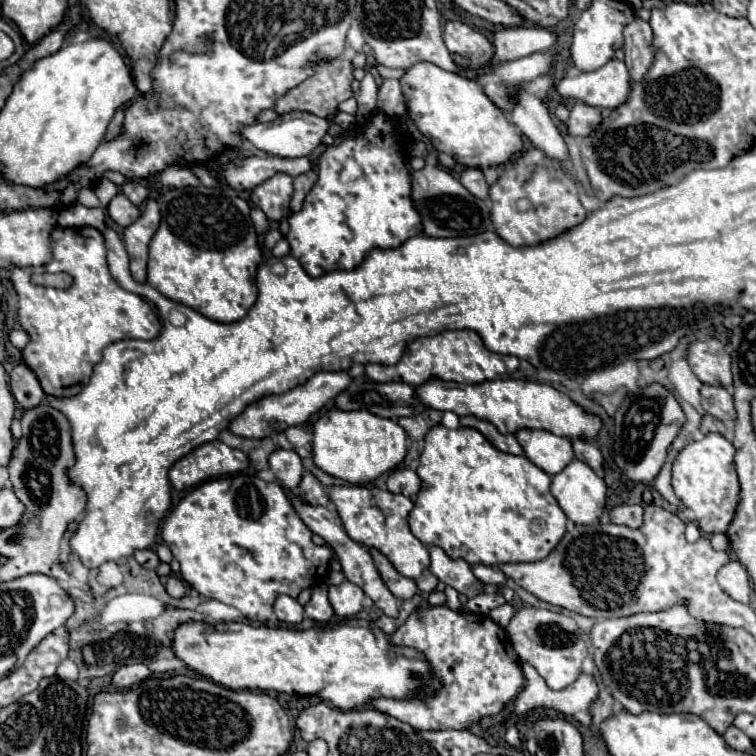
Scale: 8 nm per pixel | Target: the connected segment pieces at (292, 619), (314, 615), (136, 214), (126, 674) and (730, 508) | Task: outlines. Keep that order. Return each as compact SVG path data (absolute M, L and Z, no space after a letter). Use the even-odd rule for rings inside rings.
M279 595L275 599L275 605L273 605L273 613L277 615L279 621L283 623L301 623L303 621L303 607L297 603L297 599L293 597L287 597L287 595Z
M317 585L313 589L311 601L305 605L305 615L313 621L329 621L333 617L333 607L327 599L327 585Z
M117 193L117 195L111 199L107 211L109 211L111 219L113 219L117 225L121 225L121 227L127 227L127 225L131 225L133 221L137 221L137 219L141 217L141 209L139 209L137 205L133 205L123 193Z
M145 663L123 665L113 675L113 683L117 685L117 689L131 689L131 687L139 685L141 681L145 681L149 675L151 675L151 669Z
M709 433L701 441L689 443L673 465L673 489L677 497L693 509L701 531L725 533L739 505L739 479L735 471L735 447L721 433Z

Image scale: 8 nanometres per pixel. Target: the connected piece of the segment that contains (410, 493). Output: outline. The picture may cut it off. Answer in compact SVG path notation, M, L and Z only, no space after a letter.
M407 467L405 469L397 469L397 471L393 471L389 475L387 489L391 493L401 493L401 495L409 497L411 501L415 501L417 493L421 489L421 479L419 479L419 475L415 471L411 471Z

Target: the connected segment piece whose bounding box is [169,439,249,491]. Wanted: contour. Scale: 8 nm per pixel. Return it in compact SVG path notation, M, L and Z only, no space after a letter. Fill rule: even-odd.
M217 439L195 447L187 457L179 459L171 467L169 479L177 491L183 491L205 479L243 471L247 463L249 459L243 451L233 449Z

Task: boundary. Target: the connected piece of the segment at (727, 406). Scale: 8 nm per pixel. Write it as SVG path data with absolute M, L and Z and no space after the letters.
M703 385L701 387L701 405L703 409L717 417L719 421L735 421L735 407L733 407L733 397L727 389L723 387L713 387L713 385Z

